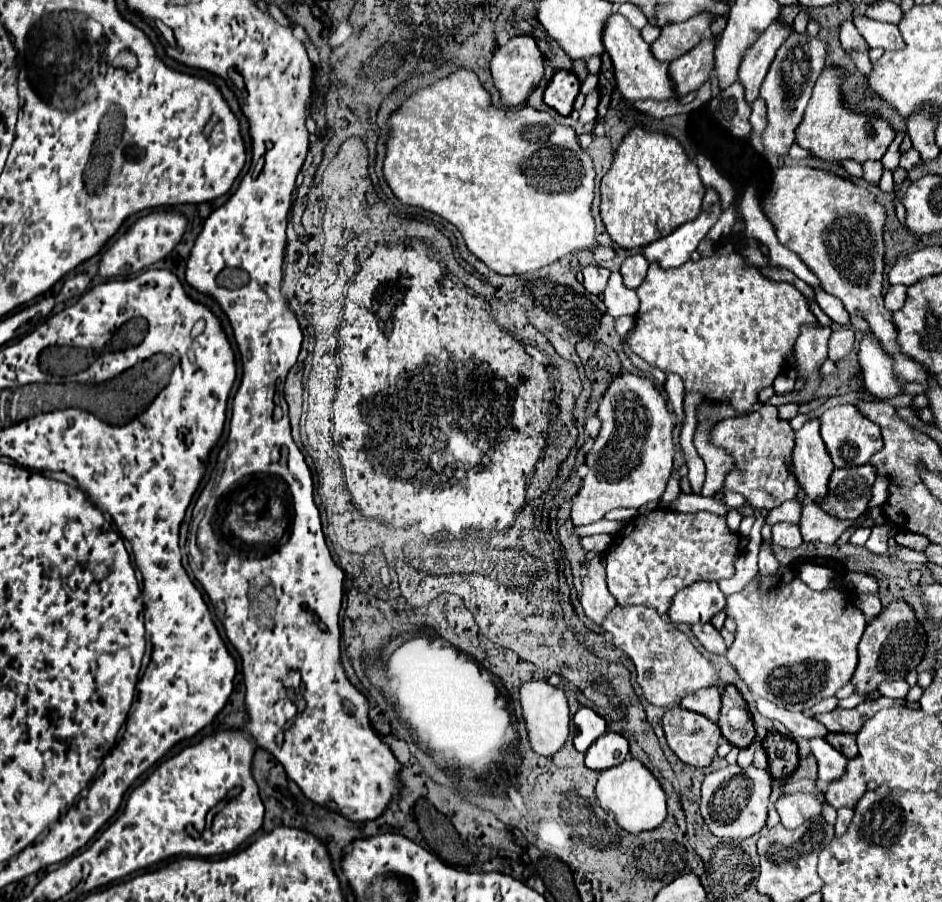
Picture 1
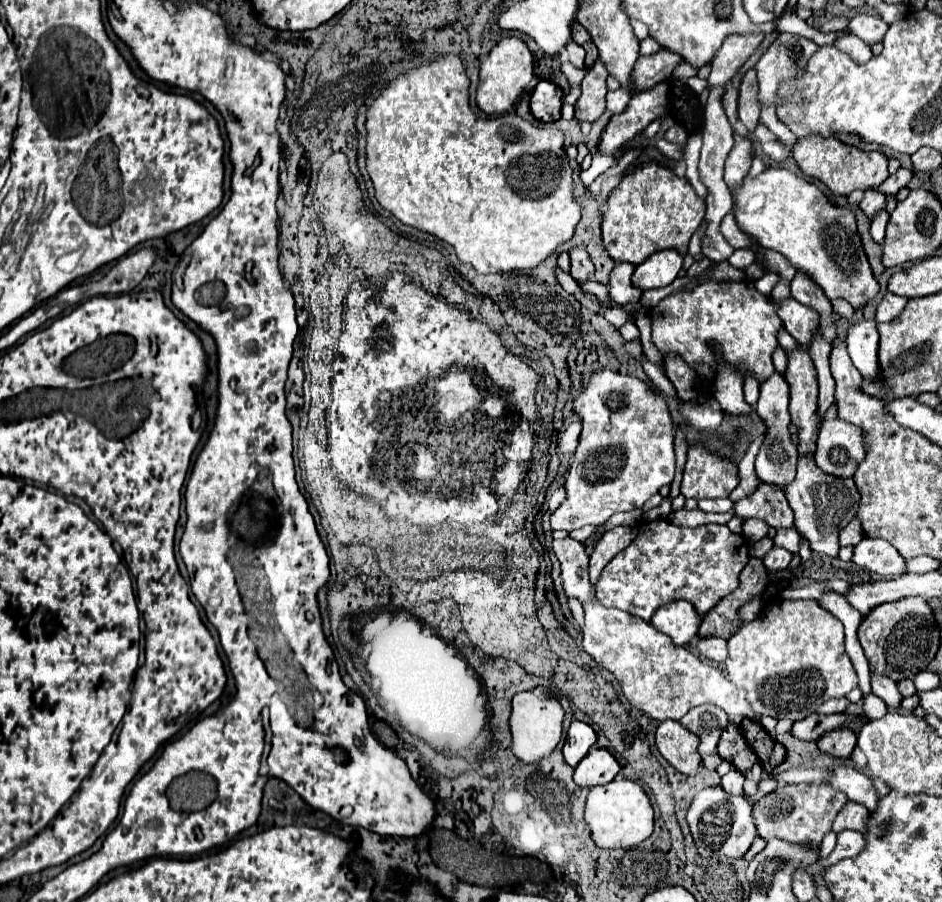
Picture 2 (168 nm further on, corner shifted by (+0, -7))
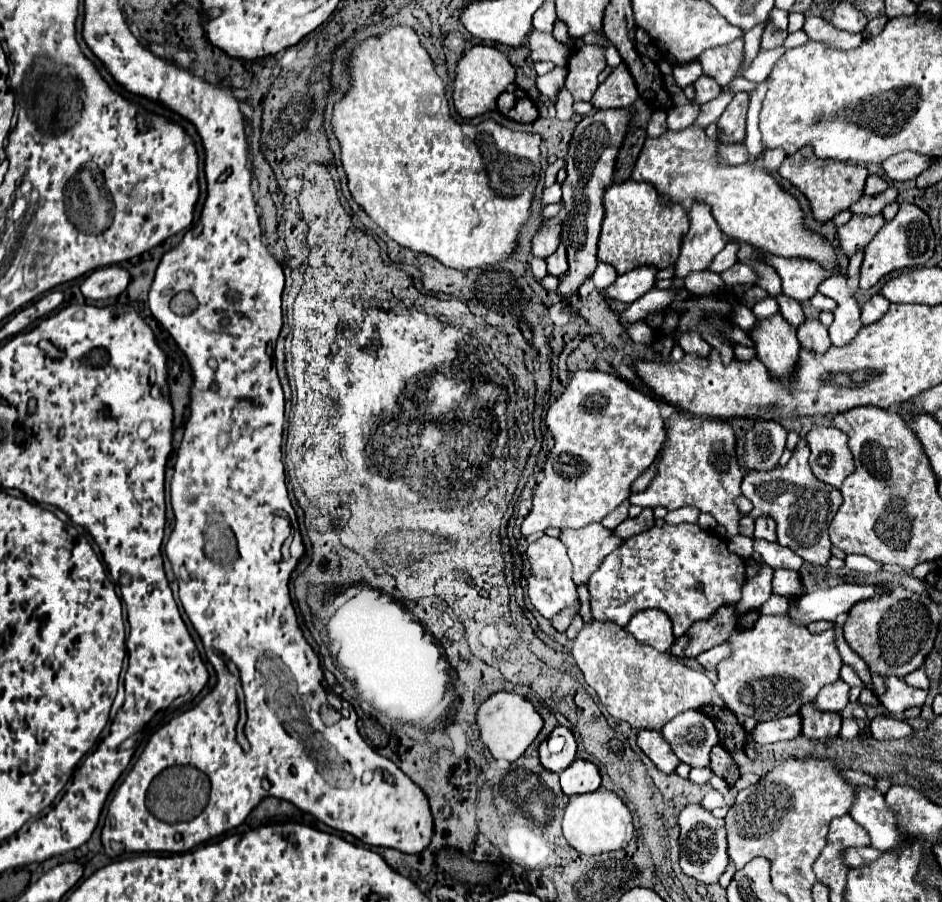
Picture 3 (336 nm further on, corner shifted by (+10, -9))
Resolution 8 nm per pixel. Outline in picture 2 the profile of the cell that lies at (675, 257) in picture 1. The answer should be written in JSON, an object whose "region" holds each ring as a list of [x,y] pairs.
{"region":[[[674,249],[658,251],[658,253],[650,255],[642,265],[636,267],[636,271],[632,275],[632,285],[642,291],[666,287],[678,277],[680,269],[682,269],[680,253],[674,253]]]}

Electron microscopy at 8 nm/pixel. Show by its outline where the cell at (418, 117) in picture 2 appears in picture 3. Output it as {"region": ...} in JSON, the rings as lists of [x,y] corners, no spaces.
{"region":[[[400,25],[400,27],[386,31],[380,37],[370,37],[370,39],[362,41],[354,49],[348,65],[350,65],[350,75],[354,79],[354,85],[352,85],[350,93],[340,103],[336,103],[332,127],[334,127],[334,133],[336,133],[340,147],[342,147],[342,165],[344,165],[344,171],[348,175],[348,187],[350,187],[354,201],[358,205],[362,205],[364,211],[370,215],[370,219],[376,225],[380,225],[386,231],[386,235],[390,239],[394,239],[398,245],[408,247],[408,249],[418,251],[418,253],[428,253],[434,259],[438,259],[444,267],[468,271],[472,267],[486,267],[486,265],[498,263],[500,259],[512,259],[512,255],[516,255],[516,249],[518,249],[520,229],[528,223],[528,219],[532,215],[532,197],[534,197],[534,189],[540,181],[540,161],[542,161],[540,143],[542,143],[542,137],[538,133],[512,131],[504,125],[498,125],[494,119],[486,119],[478,125],[456,121],[450,115],[448,99],[446,99],[446,83],[436,73],[434,59],[422,47],[420,37],[408,27]]]}

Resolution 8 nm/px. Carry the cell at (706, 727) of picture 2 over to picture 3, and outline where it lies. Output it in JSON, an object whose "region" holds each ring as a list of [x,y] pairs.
{"region":[[[684,711],[676,715],[664,725],[662,735],[678,759],[692,767],[708,767],[710,749],[720,741],[714,721],[704,711]]]}

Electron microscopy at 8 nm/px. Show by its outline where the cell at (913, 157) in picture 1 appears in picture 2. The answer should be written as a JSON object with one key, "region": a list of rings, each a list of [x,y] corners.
{"region":[[[898,169],[898,173],[894,173],[894,175],[890,175],[882,185],[878,185],[876,187],[876,191],[880,191],[880,193],[884,193],[884,195],[896,195],[902,187],[906,187],[908,185],[908,181],[912,179],[912,171],[908,171],[908,169]]]}

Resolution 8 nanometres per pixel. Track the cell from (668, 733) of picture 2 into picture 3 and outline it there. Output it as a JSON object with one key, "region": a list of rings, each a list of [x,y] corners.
{"region":[[[642,729],[638,733],[638,747],[652,759],[652,763],[662,771],[662,773],[674,773],[674,769],[680,765],[680,759],[672,755],[672,747],[664,743],[664,737],[660,731],[654,729]]]}

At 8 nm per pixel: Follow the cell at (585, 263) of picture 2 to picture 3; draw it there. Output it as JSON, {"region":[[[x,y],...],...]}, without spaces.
{"region":[[[560,245],[548,259],[546,259],[546,263],[548,263],[548,273],[550,275],[556,275],[556,277],[560,277],[560,275],[564,275],[566,271],[568,271],[568,259],[566,259],[566,247],[564,245]]]}

